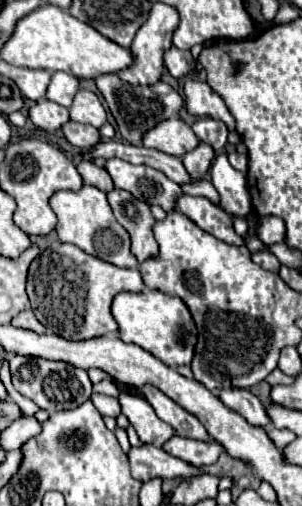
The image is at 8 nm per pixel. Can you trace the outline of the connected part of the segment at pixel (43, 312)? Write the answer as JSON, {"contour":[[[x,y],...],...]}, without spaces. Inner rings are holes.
{"contour":[[[55,242],[45,248],[29,266],[27,294],[39,322],[53,334],[67,340],[87,340],[95,336],[115,334],[119,326],[111,314],[113,296],[121,290],[143,292],[143,278],[137,268],[119,268],[103,262],[77,246]]]}

